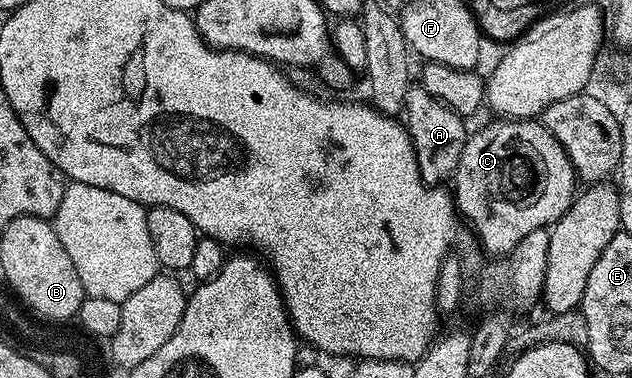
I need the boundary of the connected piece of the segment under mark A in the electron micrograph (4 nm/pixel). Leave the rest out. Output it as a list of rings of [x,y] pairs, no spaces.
[[[410,87],[407,91],[403,117],[407,122],[409,138],[413,140],[415,147],[419,175],[430,187],[444,186],[445,180],[448,177],[450,180],[456,174],[459,159],[462,157],[463,147],[469,134],[468,128],[465,129],[464,118],[420,87]]]

